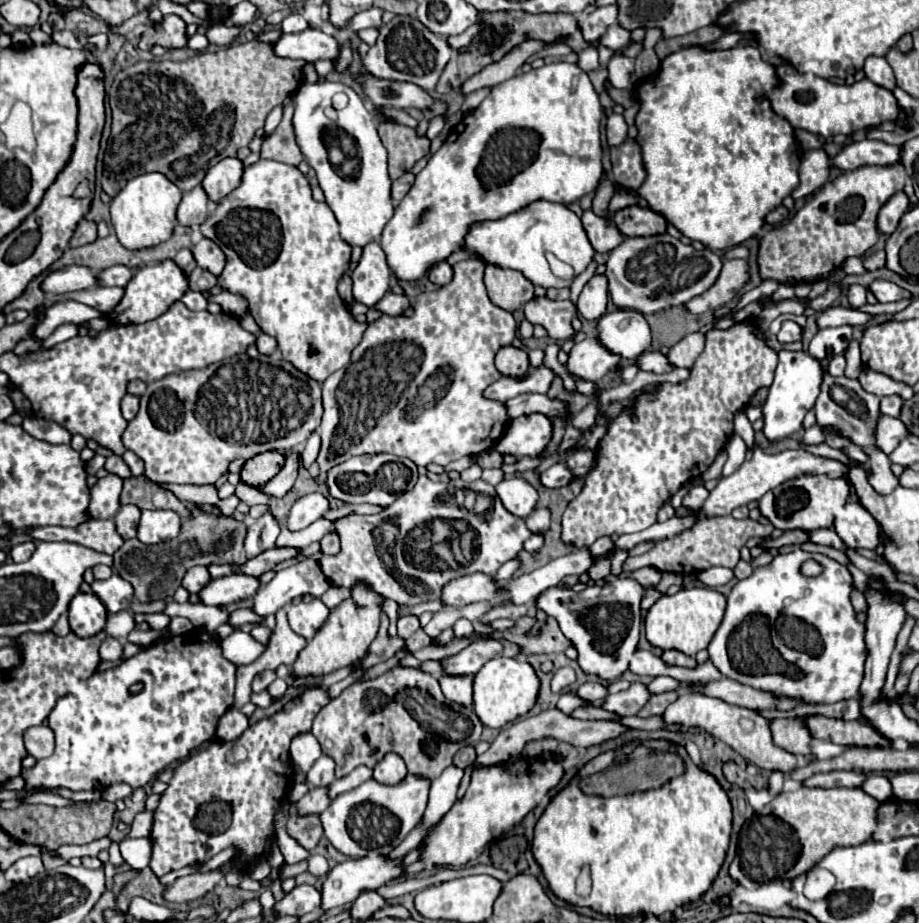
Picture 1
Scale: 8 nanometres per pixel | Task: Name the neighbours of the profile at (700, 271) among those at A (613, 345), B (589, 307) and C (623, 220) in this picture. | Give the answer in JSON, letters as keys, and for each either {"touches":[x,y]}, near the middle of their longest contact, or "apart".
{"A":{"touches":[632,309]},"B":{"touches":[607,286]},"C":{"touches":[645,236]}}

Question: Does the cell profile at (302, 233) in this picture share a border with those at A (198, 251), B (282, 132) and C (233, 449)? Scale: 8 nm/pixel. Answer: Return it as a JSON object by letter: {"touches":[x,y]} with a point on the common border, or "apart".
{"A":{"touches":[220,249]},"B":{"touches":[279,161]},"C":{"touches":[300,370]}}

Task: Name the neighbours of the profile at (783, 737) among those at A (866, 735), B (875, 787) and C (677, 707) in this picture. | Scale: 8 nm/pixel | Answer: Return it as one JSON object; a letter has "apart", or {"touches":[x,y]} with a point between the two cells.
{"A":{"touches":[808,728]},"B":"apart","C":{"touches":[779,745]}}

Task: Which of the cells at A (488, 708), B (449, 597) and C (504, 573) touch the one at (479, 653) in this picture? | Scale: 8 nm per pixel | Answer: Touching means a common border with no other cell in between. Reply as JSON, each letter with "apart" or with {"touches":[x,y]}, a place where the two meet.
{"A":{"touches":[487,661]},"B":"apart","C":"apart"}

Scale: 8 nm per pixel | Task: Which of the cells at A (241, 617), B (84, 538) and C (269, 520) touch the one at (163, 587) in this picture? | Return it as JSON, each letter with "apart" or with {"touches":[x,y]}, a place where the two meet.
{"A":"apart","B":{"touches":[118,548]},"C":{"touches":[243,540]}}

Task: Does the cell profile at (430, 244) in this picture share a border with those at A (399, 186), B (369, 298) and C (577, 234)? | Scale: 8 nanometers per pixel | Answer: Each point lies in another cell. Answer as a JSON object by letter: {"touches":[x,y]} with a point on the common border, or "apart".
{"A":{"touches":[408,190]},"B":{"touches":[386,259]},"C":{"touches":[510,213]}}

